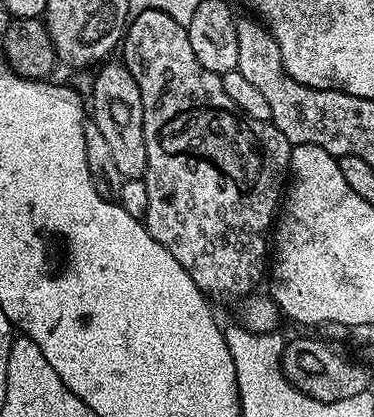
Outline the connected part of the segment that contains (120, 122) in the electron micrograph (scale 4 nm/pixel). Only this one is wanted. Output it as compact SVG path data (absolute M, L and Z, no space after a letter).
M103 62L94 75L94 97L90 117L111 148L116 169L122 177L143 178L147 165L147 149L143 139L143 101L140 99L140 85L136 85L132 73L121 62L110 62Z

